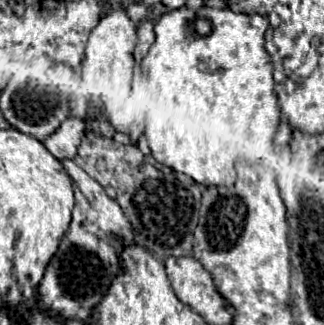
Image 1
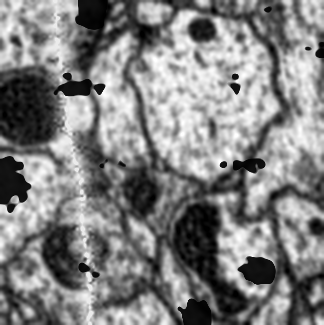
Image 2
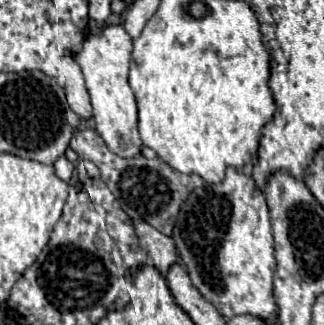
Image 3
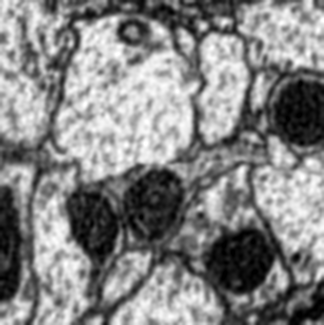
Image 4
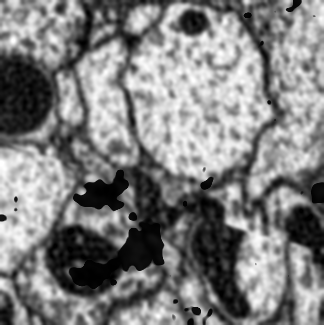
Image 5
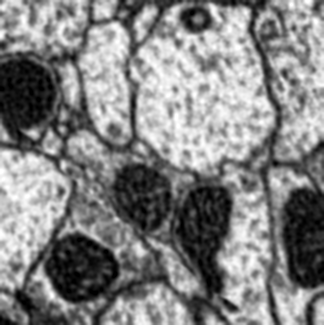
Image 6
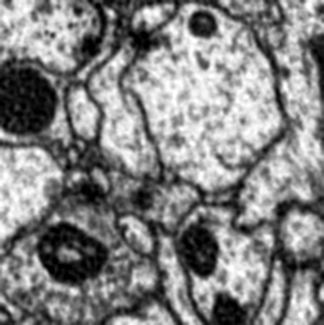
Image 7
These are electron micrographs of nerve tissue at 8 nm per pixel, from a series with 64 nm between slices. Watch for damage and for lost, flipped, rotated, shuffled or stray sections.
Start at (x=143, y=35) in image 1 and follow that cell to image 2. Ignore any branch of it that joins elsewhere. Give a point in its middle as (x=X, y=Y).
(x=150, y=12)

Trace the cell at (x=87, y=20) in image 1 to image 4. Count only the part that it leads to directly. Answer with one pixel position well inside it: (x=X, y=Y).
(x=287, y=29)

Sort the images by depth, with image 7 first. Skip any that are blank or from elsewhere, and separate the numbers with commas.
7, 2, 5, 3, 6, 4, 1

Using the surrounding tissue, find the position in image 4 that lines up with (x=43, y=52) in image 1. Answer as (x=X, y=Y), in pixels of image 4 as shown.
(x=292, y=48)

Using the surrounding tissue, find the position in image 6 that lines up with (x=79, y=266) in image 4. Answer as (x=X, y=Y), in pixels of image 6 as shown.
(x=224, y=261)

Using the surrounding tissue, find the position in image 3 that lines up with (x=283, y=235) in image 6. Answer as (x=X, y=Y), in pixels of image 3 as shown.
(x=286, y=240)

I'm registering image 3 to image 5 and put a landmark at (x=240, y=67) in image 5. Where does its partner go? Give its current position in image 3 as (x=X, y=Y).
(x=245, y=61)

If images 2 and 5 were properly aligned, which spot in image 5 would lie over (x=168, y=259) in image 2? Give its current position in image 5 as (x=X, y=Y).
(x=184, y=266)

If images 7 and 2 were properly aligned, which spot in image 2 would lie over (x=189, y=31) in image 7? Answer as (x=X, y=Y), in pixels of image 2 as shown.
(x=188, y=35)

